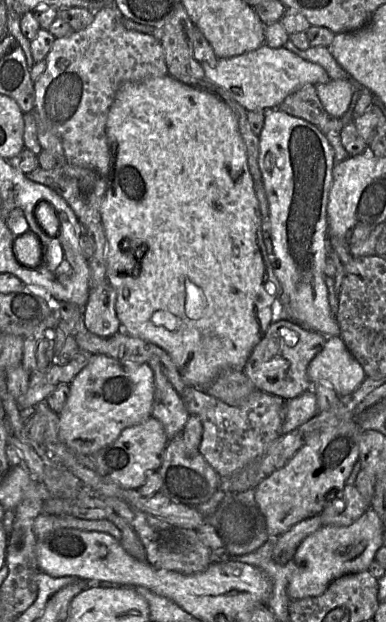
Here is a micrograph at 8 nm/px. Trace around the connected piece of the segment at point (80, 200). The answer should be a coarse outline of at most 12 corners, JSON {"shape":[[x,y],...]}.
{"shape":[[66,160],[25,175],[58,193],[83,228],[101,222],[106,176]]}

